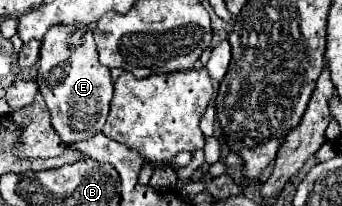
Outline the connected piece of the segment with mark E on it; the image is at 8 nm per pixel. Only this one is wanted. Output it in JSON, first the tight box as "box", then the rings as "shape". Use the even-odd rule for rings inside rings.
{"box":[36,23,112,135],"shape":[[[60,23],[48,29],[40,47],[36,83],[52,115],[52,125],[60,135],[96,135],[102,131],[112,101],[112,75],[98,61],[88,25]]]}

